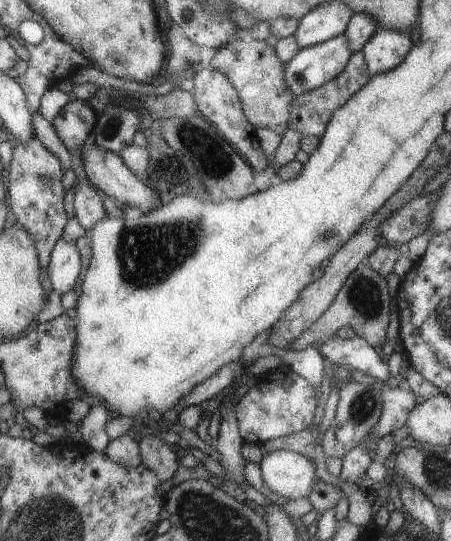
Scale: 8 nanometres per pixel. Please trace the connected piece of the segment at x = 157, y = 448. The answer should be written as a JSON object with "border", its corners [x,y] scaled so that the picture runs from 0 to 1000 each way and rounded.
{"border":[[[330,802],[313,806],[306,813],[306,832],[313,858],[333,867],[357,891],[381,882],[392,867],[395,848],[373,828],[373,821],[353,806]]]}

